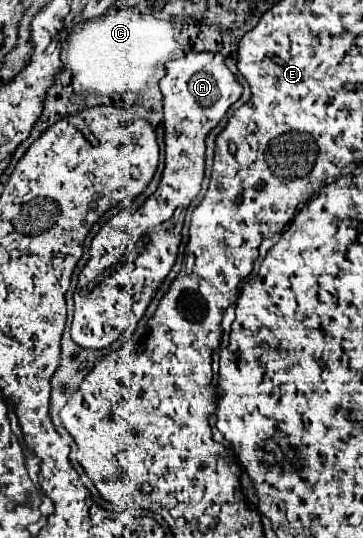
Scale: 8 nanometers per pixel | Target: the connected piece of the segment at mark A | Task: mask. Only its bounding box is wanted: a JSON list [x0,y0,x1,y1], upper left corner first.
[71,53,243,349]

